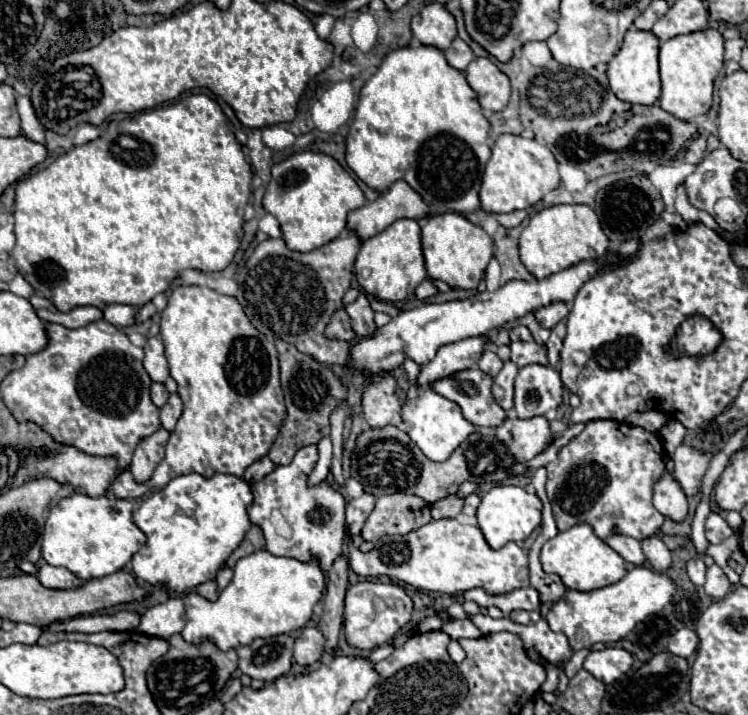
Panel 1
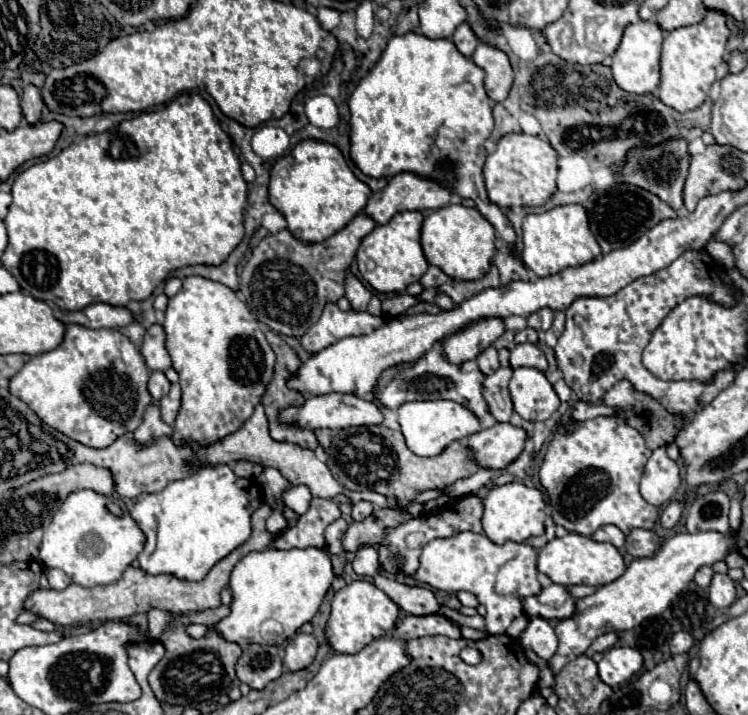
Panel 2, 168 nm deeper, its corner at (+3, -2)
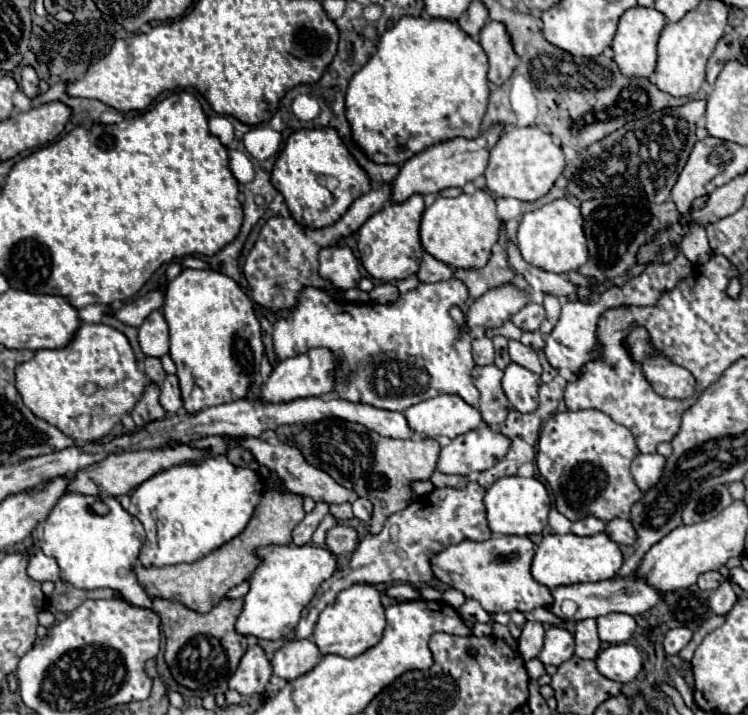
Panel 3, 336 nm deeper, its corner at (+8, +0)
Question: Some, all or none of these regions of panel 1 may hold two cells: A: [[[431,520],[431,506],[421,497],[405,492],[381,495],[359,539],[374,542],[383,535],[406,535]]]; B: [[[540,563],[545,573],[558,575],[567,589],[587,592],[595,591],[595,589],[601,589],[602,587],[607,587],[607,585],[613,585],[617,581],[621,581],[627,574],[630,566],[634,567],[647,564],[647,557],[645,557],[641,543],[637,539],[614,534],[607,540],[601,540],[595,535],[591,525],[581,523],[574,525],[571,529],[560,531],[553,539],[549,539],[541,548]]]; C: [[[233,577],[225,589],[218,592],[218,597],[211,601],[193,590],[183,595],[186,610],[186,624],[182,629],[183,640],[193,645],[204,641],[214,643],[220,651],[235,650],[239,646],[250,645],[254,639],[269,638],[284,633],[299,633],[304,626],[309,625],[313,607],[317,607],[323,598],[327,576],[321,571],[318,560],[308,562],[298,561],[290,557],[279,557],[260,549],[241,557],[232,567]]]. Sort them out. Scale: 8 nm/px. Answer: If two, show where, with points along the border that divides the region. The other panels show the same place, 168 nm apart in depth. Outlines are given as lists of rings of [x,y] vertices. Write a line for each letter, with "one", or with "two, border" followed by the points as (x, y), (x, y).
A: one
B: two, border (606, 540), (617, 553), (629, 566)
C: one

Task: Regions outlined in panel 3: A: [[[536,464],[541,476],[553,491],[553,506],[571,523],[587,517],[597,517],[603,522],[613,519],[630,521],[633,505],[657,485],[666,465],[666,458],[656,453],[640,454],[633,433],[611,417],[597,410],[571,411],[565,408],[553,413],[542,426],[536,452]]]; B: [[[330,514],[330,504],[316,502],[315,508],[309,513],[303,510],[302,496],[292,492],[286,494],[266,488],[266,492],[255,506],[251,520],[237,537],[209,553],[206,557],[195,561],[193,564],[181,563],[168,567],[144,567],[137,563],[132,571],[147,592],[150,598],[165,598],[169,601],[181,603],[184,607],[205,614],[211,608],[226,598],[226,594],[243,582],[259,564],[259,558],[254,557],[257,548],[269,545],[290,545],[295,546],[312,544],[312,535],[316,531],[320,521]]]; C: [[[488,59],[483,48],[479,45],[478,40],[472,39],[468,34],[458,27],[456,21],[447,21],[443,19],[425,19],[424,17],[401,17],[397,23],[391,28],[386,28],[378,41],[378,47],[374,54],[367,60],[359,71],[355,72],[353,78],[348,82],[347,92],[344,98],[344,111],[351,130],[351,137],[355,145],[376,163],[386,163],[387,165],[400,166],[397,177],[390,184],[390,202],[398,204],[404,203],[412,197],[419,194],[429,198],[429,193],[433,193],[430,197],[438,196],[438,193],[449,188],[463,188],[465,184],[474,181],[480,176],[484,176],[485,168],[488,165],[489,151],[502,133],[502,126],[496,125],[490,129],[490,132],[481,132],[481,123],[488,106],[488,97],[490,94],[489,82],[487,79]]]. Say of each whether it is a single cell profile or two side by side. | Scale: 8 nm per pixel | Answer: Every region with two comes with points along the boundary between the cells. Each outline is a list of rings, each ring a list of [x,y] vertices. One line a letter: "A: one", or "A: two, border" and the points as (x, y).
A: two, border (640, 454), (630, 463), (630, 472), (634, 483), (643, 494)
B: two, border (306, 513), (291, 531), (292, 543)
C: two, border (482, 133), (471, 139), (455, 137), (433, 144), (417, 152), (400, 166)

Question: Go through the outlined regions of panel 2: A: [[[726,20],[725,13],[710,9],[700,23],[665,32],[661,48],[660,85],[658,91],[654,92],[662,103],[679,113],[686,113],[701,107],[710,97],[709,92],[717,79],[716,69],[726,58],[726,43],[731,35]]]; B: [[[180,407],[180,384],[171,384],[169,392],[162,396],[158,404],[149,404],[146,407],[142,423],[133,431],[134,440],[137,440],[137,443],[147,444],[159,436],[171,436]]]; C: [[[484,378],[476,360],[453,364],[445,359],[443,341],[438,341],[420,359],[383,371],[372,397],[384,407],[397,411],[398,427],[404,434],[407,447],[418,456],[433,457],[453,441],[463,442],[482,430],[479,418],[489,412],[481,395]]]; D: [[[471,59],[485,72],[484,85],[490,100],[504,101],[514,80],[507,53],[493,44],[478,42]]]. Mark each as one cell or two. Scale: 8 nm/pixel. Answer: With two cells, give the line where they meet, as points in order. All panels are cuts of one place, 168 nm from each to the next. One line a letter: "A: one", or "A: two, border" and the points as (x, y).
A: one
B: two, border (157, 404), (160, 409), (161, 418), (172, 426)
C: two, border (397, 411), (406, 401), (451, 399), (469, 408), (478, 418)
D: one

